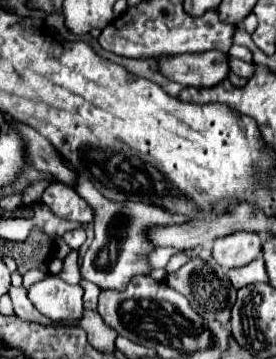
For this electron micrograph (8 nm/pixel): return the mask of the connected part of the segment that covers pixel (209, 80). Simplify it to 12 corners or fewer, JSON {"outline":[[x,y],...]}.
{"outline":[[220,50],[158,60],[160,72],[194,88],[228,78]]}

